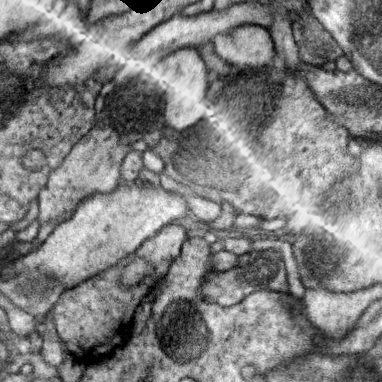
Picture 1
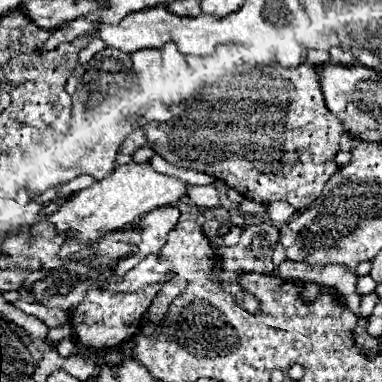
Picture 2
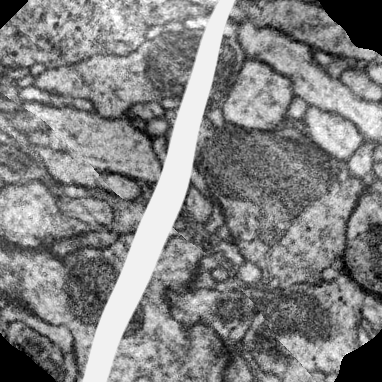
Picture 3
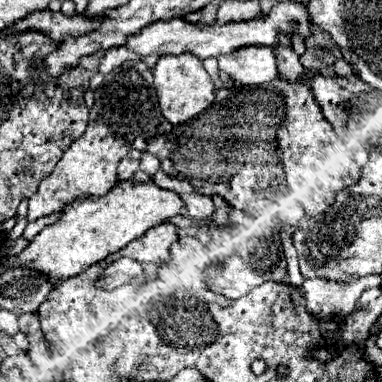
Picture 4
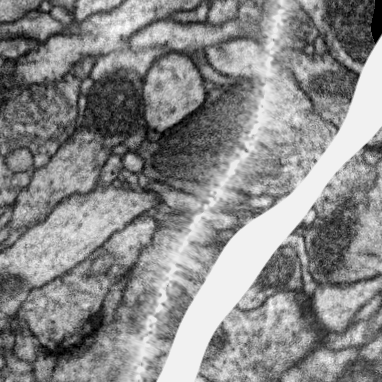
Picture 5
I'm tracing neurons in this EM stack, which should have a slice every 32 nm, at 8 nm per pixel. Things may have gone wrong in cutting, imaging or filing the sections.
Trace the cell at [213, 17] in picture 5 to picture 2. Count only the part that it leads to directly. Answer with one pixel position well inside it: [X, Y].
[222, 4]

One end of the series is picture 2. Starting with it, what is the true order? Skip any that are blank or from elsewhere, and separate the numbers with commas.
2, 3, 4, 1, 5

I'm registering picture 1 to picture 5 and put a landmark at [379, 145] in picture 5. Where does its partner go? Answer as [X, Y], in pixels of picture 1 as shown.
[365, 134]

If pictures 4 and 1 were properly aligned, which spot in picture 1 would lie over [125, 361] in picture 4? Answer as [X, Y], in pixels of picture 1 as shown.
[133, 373]

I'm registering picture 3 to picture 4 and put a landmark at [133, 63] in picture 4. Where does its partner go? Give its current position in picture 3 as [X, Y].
[234, 47]

